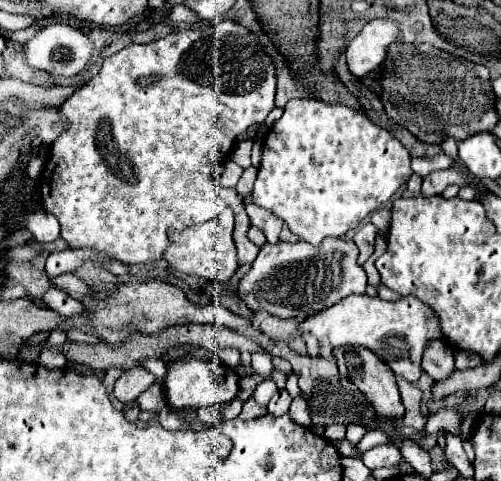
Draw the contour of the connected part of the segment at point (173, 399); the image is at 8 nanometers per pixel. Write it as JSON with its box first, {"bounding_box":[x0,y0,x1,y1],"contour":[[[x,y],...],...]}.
{"bounding_box":[163,360,239,410],"contour":[[[179,360],[169,364],[163,386],[165,386],[167,404],[175,410],[181,410],[181,408],[199,410],[203,406],[225,404],[233,400],[233,396],[239,390],[237,376],[233,370],[225,368],[221,362],[205,362],[205,360]]]}

